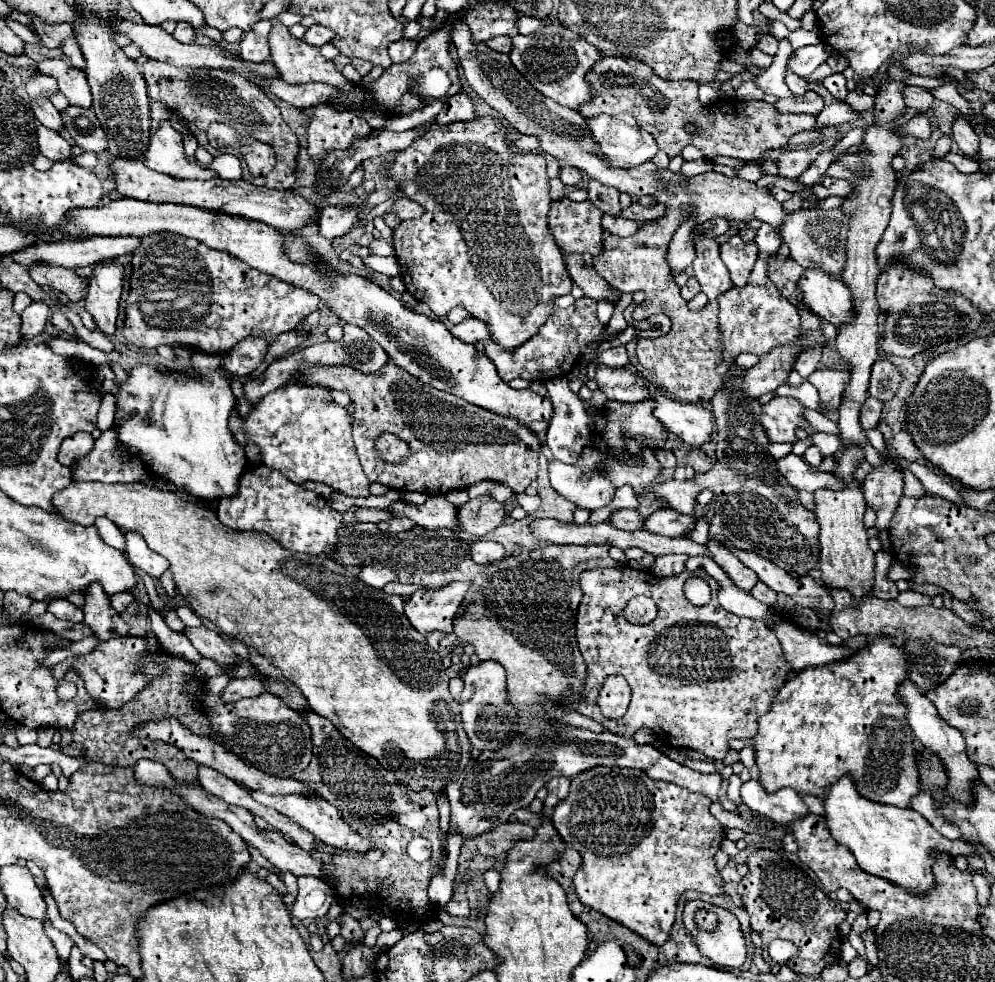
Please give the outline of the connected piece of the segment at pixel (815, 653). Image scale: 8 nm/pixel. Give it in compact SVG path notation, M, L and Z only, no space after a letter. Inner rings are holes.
M792 622L776 624L776 626L772 626L772 630L776 632L776 636L782 644L786 660L792 664L792 668L796 672L800 672L802 668L810 668L810 666L816 668L816 666L840 662L840 660L846 660L856 654L850 648L828 644L820 636L812 636L812 634L796 628Z

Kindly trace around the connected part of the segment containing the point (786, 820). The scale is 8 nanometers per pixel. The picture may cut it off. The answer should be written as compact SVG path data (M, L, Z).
M758 780L744 782L740 788L742 802L756 814L776 822L776 824L792 824L804 816L810 814L808 806L802 802L802 798L792 792L790 788L782 788L780 792L768 794L760 788Z

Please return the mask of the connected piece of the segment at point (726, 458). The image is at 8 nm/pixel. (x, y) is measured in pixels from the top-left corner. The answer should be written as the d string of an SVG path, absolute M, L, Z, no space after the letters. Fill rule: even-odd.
M740 366L732 368L730 372L726 372L722 390L718 390L716 396L710 400L712 414L716 418L716 428L718 428L716 464L712 466L712 470L706 472L706 474L696 474L694 480L686 480L686 482L670 480L670 482L654 484L654 492L664 496L674 510L680 510L678 502L692 504L692 498L696 498L700 490L704 490L704 488L712 490L714 492L714 516L712 516L712 522L710 522L710 540L730 542L734 548L758 552L760 556L764 556L766 560L774 562L782 570L796 572L798 576L804 576L818 562L818 558L812 558L812 554L814 556L820 554L820 546L818 546L820 524L818 524L814 512L806 510L798 502L798 490L794 490L788 484L788 480L778 472L776 460L768 454L770 438L768 438L768 434L766 434L766 430L764 430L762 422L760 422L762 404L758 402L758 398L748 398L742 390L730 390L728 388L730 380L734 382L742 374L744 374L744 368L740 368Z

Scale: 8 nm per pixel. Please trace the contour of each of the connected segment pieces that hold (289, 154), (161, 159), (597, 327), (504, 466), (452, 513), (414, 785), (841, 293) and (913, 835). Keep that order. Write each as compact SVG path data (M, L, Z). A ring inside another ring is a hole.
M146 60L144 64L144 80L148 84L148 96L152 100L162 100L170 110L178 110L178 114L188 122L190 132L196 136L198 144L210 148L206 142L206 128L210 122L224 122L236 128L242 136L252 136L260 142L276 148L276 166L262 180L254 180L260 186L274 190L290 190L296 182L296 152L298 140L290 126L284 122L278 106L266 96L266 92L244 80L244 76L236 76L234 72L218 72L204 68L174 68L172 64L160 64L158 60Z
M168 120L160 122L158 130L150 134L150 146L144 156L144 164L156 172L164 172L176 178L192 178L192 180L216 178L214 172L194 166L186 160L182 148L182 134L176 132Z
M583 296L572 306L564 308L564 310L556 310L546 320L546 324L540 328L540 332L536 336L532 336L532 340L524 342L516 352L504 352L496 342L492 342L492 338L488 336L488 328L484 328L484 324L480 324L480 320L466 318L464 322L452 326L450 332L458 340L468 342L468 344L482 342L486 356L494 362L494 366L498 368L498 374L504 382L510 382L514 378L546 382L556 376L566 376L580 362L578 358L582 356L584 348L604 332L604 326L596 318L596 301Z
M392 362L366 376L346 366L312 366L296 382L328 386L332 390L346 392L352 398L354 444L370 482L378 482L394 490L446 494L482 480L494 480L520 494L536 478L540 442L530 428L522 426L518 420L476 408L454 394L428 388ZM384 432L408 442L408 460L400 460L396 464L382 460L374 442Z
M428 496L426 504L422 504L420 508L412 508L412 506L404 504L402 500L398 500L388 510L398 516L406 516L406 518L414 520L418 526L428 528L428 530L448 528L448 530L460 532L458 508L452 502L448 502L444 496Z
M72 480L66 488L62 488L60 492L56 492L52 496L52 504L54 508L66 518L66 520L76 520L78 524L84 526L92 526L96 522L98 516L106 516L110 518L120 532L138 532L150 550L158 552L160 556L164 556L170 562L170 572L174 578L174 586L176 590L182 594L182 598L188 602L188 606L204 620L210 620L212 624L216 624L222 634L226 634L228 638L236 638L240 642L244 642L246 646L254 648L258 654L262 654L264 658L268 658L274 666L278 666L284 674L284 678L288 682L292 682L302 696L308 700L310 708L318 714L328 718L346 740L350 740L358 750L362 750L364 754L372 756L378 760L378 764L386 770L392 770L396 780L404 782L404 786L408 786L410 790L424 790L428 788L434 794L440 794L446 790L446 786L450 782L454 782L464 768L470 762L470 740L462 728L462 720L460 720L460 704L452 698L450 690L448 690L448 676L446 670L442 666L442 658L436 650L432 650L426 642L426 636L416 632L414 626L408 622L406 614L404 614L404 600L400 596L394 594L386 594L382 596L382 600L378 600L378 596L370 590L368 584L364 584L358 574L360 568L356 566L342 566L336 564L330 558L322 558L322 556L308 556L308 554L300 554L300 552L288 552L286 548L280 548L280 544L276 544L266 532L242 532L242 530L232 530L228 526L224 526L216 512L212 512L206 506L200 506L176 492L168 492L168 490L160 490L156 486L148 486L142 482L132 482L132 484L102 484L102 482L78 482Z
M806 268L804 276L800 278L802 300L824 320L840 328L842 324L850 324L854 320L854 304L850 288L840 282L832 280L820 268Z
M842 776L836 784L832 784L828 796L824 796L824 808L826 808L826 824L834 840L850 848L858 866L864 872L884 878L914 896L926 896L936 886L932 874L932 864L936 862L932 858L936 854L966 856L976 852L964 840L952 842L942 834L938 834L932 828L932 824L912 808L900 810L886 804L872 804L870 800L864 800L856 792L856 786L852 784L850 776Z

